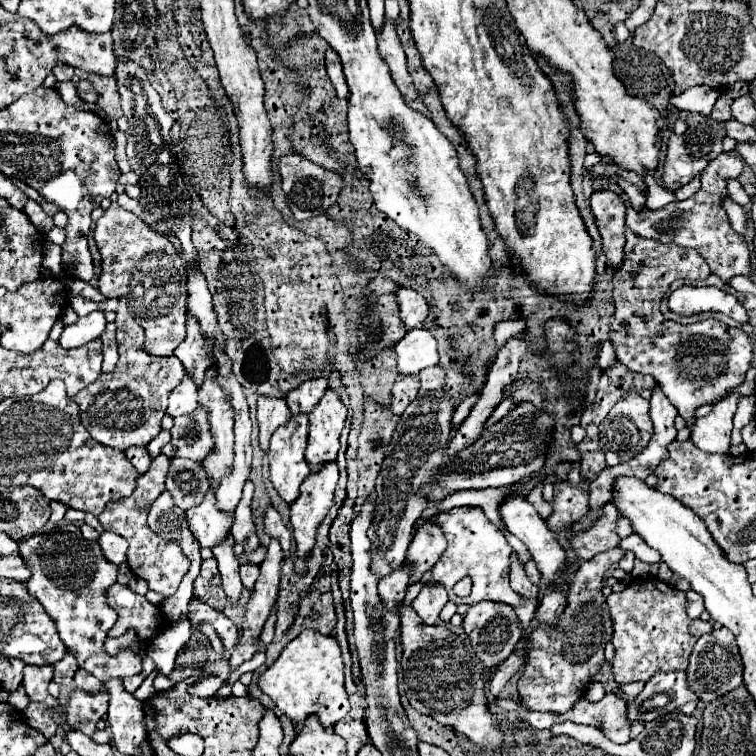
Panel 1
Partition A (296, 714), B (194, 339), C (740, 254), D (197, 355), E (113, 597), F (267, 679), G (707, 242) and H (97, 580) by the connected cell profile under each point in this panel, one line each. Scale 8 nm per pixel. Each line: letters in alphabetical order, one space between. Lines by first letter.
A F
B D
C G
E
H

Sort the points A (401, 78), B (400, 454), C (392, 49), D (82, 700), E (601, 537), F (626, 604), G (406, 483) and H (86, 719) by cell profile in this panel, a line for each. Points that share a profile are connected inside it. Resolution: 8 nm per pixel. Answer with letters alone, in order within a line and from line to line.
A C
B G
D H
E
F

